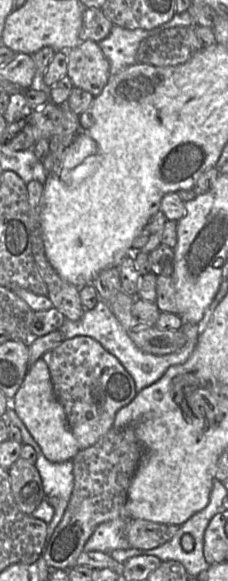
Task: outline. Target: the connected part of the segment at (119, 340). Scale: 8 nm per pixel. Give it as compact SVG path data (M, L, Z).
M100 300L93 309L85 310L79 320L72 321L65 318L64 323L59 329L64 340L68 340L76 336L89 336L97 340L110 354L115 356L129 372L134 379L137 392L158 381L169 367L183 364L191 356L197 344L198 336L202 332L202 327L198 324L182 324L181 330L186 336L186 344L179 351L160 356L146 353L135 345L126 333L120 321L113 314L111 308Z

